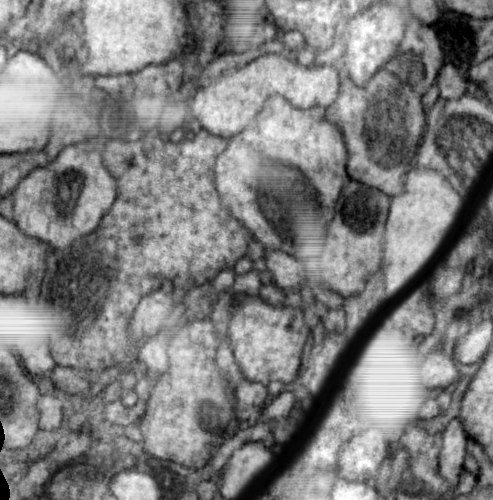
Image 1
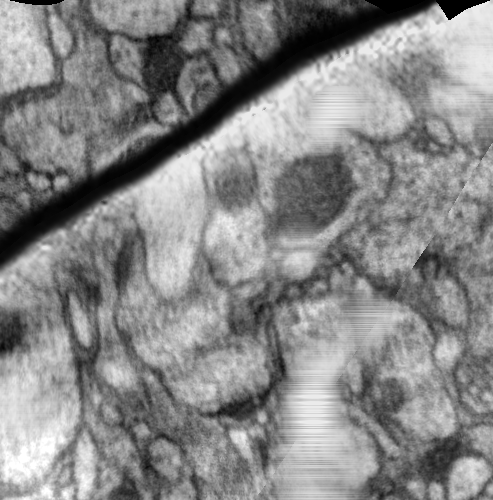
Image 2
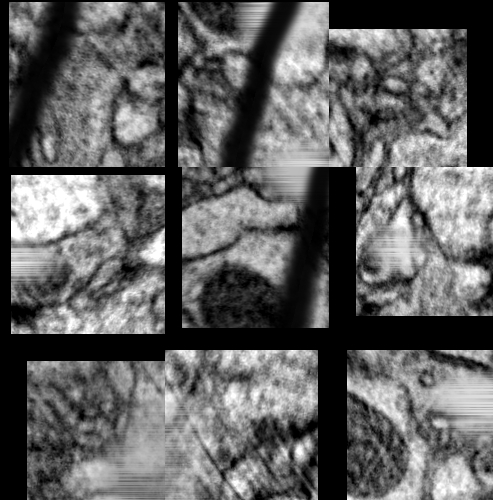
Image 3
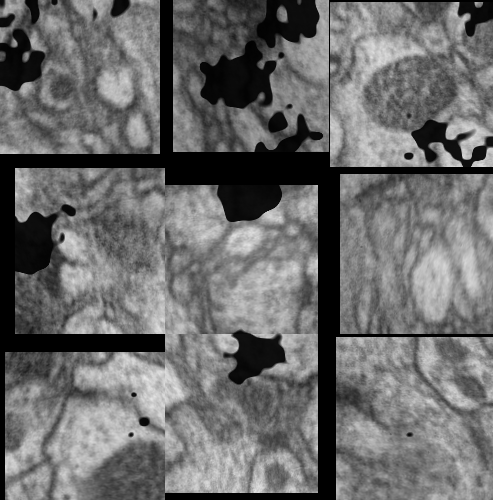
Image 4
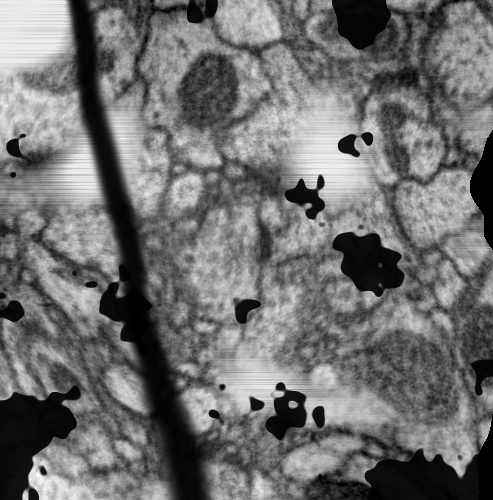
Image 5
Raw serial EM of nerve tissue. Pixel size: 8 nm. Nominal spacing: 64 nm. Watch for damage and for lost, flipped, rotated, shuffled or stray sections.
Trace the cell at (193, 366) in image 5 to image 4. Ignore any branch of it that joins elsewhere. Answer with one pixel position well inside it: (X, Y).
(428, 216)

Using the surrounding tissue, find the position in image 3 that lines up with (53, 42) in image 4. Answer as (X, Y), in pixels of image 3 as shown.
(385, 216)

